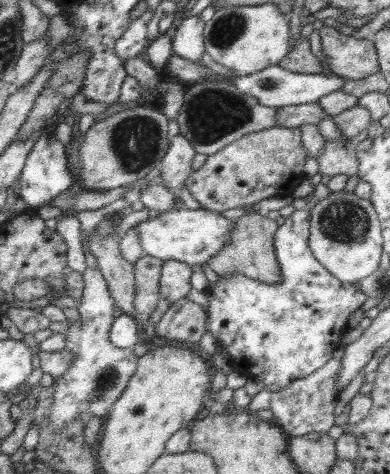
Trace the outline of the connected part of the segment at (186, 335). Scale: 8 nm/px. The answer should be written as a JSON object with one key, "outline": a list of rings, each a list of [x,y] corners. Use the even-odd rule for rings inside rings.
{"outline":[[[186,298],[173,302],[155,324],[156,336],[166,338],[166,344],[196,347],[207,332],[208,313],[196,302]]]}

